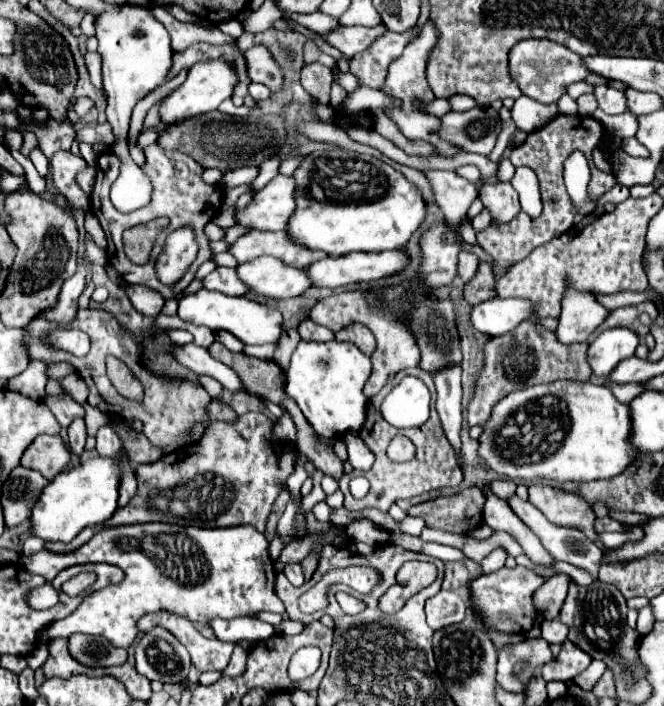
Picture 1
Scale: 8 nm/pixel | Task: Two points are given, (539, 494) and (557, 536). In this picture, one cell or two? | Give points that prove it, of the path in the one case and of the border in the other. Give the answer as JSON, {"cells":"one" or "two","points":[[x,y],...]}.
{"cells":"two","points":[[529,501],[554,525],[578,529],[590,541],[596,542]]}

